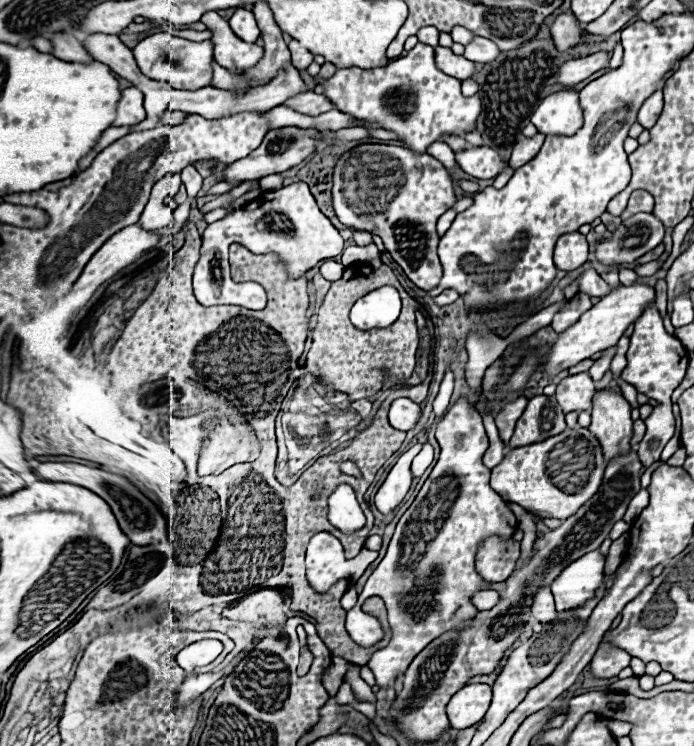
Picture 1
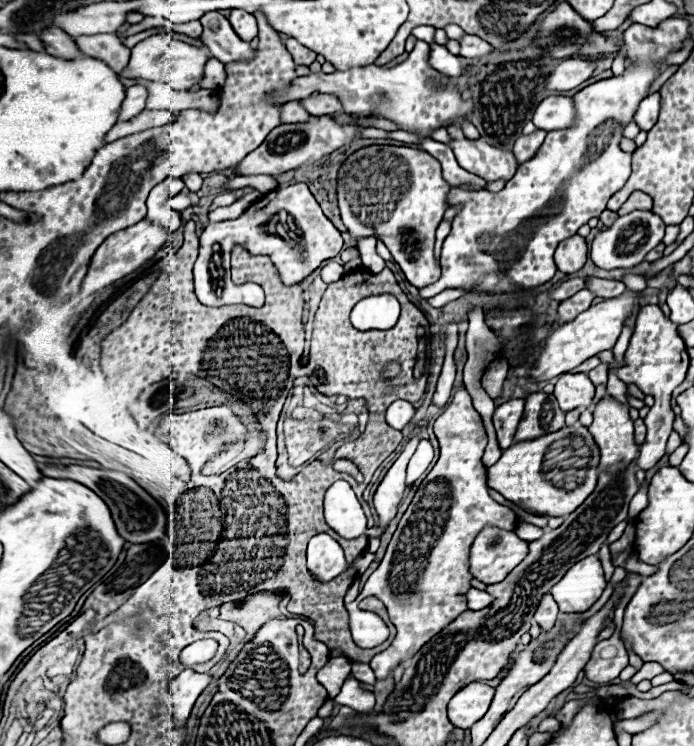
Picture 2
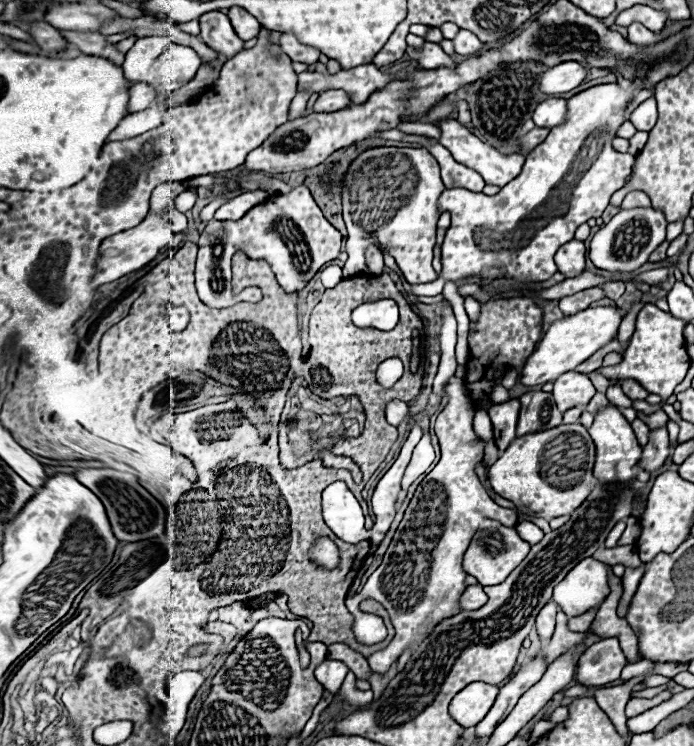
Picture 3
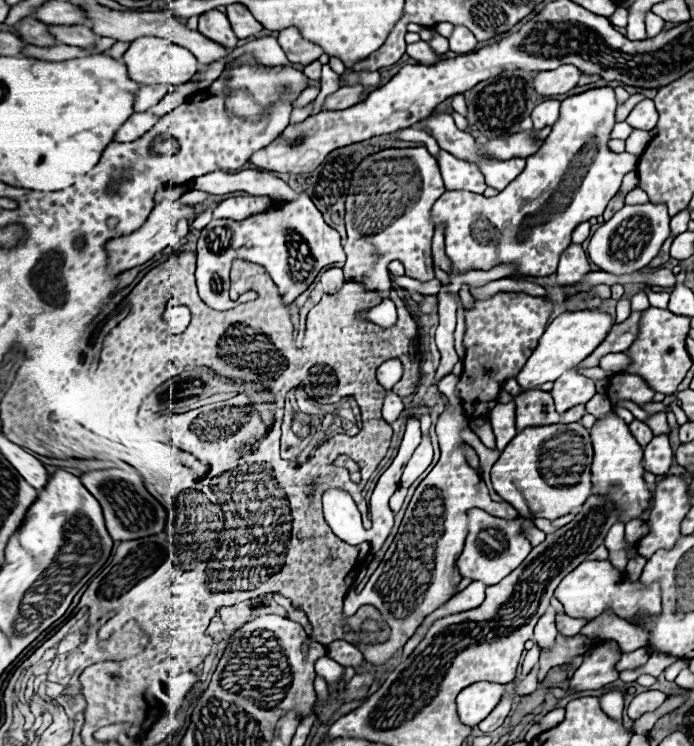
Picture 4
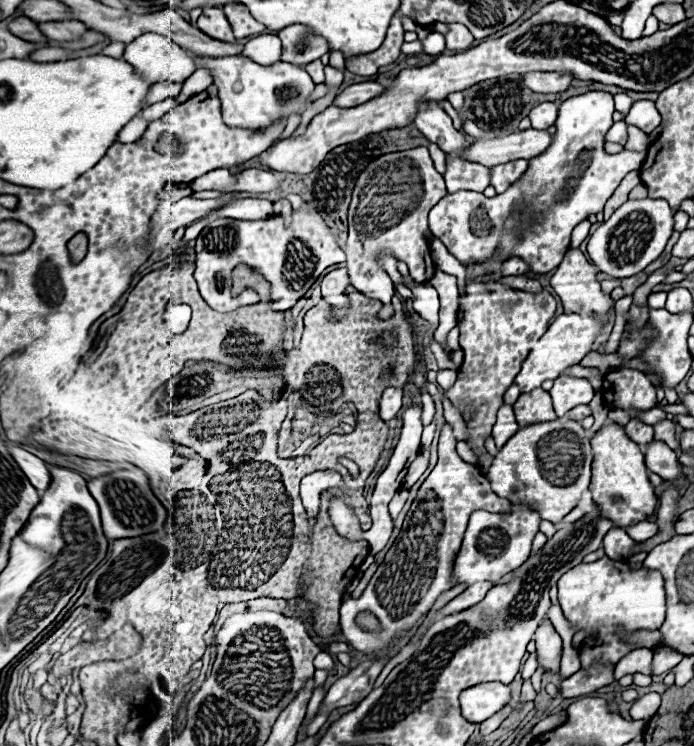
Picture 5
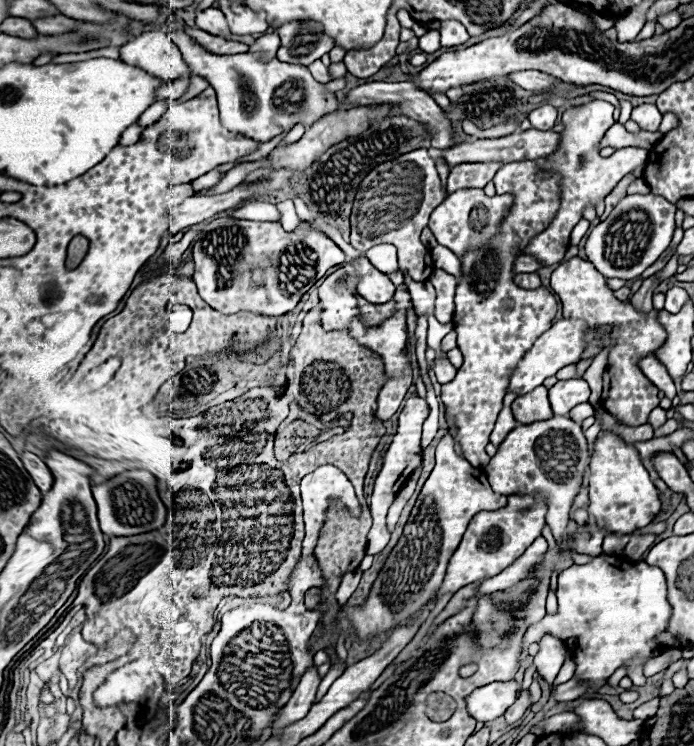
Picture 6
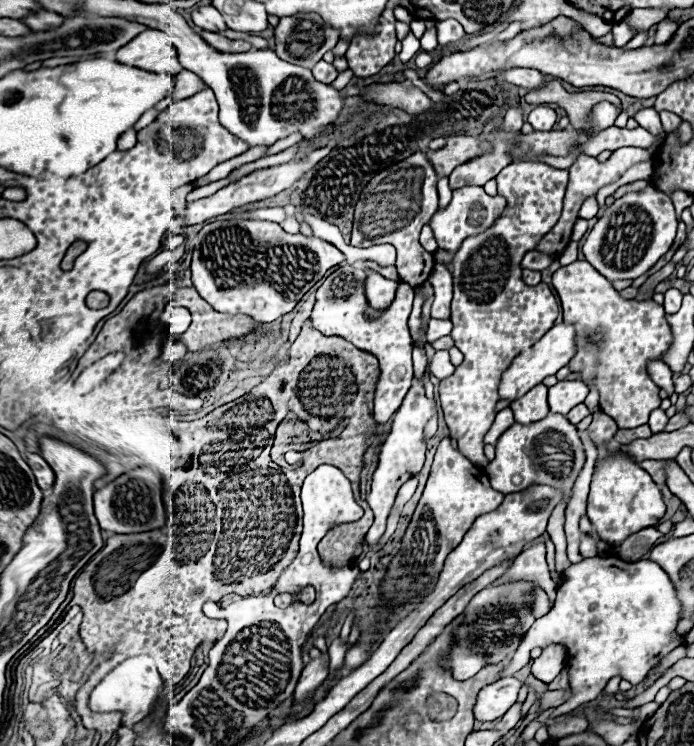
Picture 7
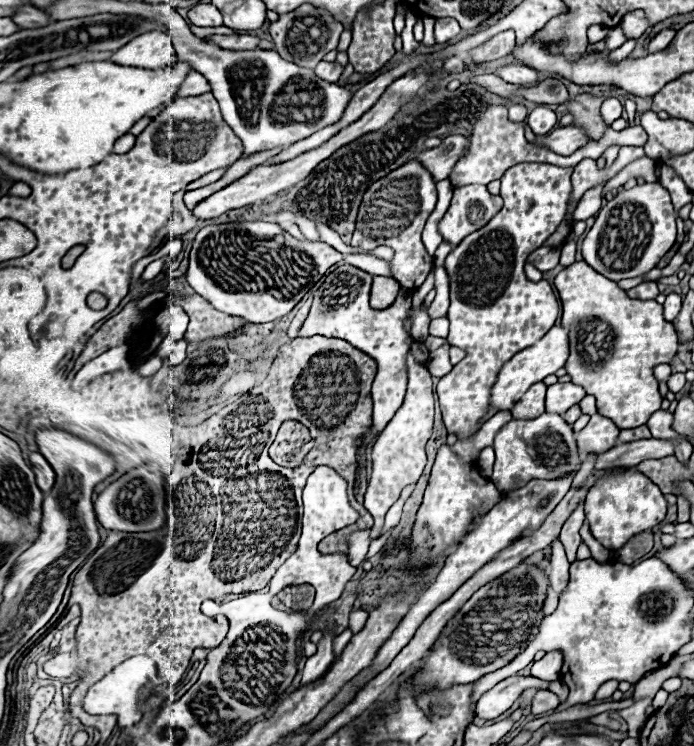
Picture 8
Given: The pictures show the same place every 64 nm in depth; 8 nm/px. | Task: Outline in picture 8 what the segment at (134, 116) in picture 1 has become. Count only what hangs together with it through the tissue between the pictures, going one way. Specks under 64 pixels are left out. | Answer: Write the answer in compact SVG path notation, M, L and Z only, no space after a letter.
M194 72L194 74L186 76L186 80L182 82L182 86L178 90L178 96L180 98L184 98L184 96L200 96L200 94L206 94L206 92L212 92L208 80L202 74Z

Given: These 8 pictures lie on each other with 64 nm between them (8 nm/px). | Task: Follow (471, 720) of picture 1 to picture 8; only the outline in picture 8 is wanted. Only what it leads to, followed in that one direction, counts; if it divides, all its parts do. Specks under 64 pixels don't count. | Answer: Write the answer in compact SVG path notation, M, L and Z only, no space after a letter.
M510 676L502 682L498 682L492 690L488 690L476 704L476 716L484 718L484 720L492 720L500 714L504 714L516 700L518 696L528 690L528 688L536 688L536 690L550 690L552 682L542 682L534 676Z

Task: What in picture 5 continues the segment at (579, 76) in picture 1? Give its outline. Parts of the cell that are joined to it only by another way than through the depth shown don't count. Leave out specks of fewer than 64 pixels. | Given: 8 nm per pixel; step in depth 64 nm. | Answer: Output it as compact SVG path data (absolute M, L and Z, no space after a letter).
M526 72L522 74L522 82L526 88L540 94L564 92L574 78L562 72Z

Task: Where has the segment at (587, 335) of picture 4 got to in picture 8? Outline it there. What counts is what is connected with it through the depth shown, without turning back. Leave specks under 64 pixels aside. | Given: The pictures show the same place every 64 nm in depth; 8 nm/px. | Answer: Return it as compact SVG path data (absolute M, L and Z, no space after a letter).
M554 325L542 340L538 340L538 344L524 348L522 352L514 354L506 364L502 364L496 382L492 386L490 410L498 410L498 412L510 410L532 384L542 382L548 374L554 374L558 368L562 368L566 364L566 358L568 358L568 330Z

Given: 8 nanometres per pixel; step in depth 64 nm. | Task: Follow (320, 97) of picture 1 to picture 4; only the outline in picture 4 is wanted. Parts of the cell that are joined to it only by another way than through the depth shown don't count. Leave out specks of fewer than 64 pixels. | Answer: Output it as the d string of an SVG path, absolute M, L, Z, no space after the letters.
M358 84L356 86L342 86L338 92L334 92L332 96L326 98L324 110L344 110L344 108L350 108L350 106L362 102L374 90L376 88L360 88Z

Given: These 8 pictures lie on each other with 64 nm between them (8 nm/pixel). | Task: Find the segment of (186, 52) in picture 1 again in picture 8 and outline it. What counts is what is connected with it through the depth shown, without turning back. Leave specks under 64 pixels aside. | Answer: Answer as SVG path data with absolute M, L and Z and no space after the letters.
M148 32L116 50L110 60L122 66L158 70L172 66L176 62L176 52L170 36L166 36L164 32Z

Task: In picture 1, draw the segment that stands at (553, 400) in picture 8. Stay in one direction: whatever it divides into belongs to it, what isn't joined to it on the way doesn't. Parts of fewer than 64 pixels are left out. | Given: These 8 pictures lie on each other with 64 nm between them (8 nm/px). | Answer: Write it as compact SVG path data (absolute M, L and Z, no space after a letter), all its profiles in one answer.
M580 372L574 376L566 376L556 386L556 400L562 406L564 412L578 412L578 410L590 410L592 408L592 396L594 396L594 382L588 376L588 372Z

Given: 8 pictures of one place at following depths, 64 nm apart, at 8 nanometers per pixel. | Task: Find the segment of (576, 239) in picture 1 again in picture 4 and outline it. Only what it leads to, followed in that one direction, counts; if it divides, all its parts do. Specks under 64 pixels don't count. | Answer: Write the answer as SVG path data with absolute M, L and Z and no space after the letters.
M570 244L562 256L560 256L560 264L558 264L558 272L556 272L556 282L560 286L572 286L576 282L582 282L586 278L586 274L590 274L590 264L586 258L586 252L582 250L580 244Z

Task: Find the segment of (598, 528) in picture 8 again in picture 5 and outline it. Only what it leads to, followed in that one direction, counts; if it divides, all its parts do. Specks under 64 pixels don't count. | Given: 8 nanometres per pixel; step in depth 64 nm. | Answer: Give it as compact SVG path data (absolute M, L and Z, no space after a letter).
M608 424L594 434L592 452L594 460L590 492L598 506L600 516L612 520L616 528L628 528L648 520L654 514L654 508L658 508L658 496L654 494L654 488L650 484L640 446L624 434L622 426Z

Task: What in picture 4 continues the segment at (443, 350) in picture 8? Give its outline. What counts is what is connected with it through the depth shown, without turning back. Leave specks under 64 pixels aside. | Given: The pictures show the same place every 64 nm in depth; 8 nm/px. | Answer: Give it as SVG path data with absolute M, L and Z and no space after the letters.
M448 374L448 376L444 376L438 382L438 390L448 396L450 404L454 406L454 412L442 412L442 416L440 416L440 420L436 424L436 432L438 432L438 440L440 440L440 460L432 468L432 472L420 482L420 486L416 488L416 492L412 496L412 502L410 502L410 506L406 510L406 516L402 520L402 526L400 526L398 536L396 536L396 550L394 550L394 554L392 556L384 556L384 560L380 562L378 570L370 576L366 588L360 594L354 594L354 596L348 594L346 600L344 600L344 616L356 614L356 610L360 606L374 606L376 610L380 610L380 614L384 616L386 624L390 626L390 638L384 644L372 644L372 646L370 644L362 644L362 646L358 646L358 650L364 654L364 658L372 666L382 666L388 658L392 658L392 654L398 648L402 648L406 644L406 640L416 632L416 628L422 624L424 616L428 616L430 612L434 612L438 606L442 606L444 602L448 602L454 596L454 588L462 580L462 576L458 574L458 568L456 568L456 560L458 560L458 556L460 556L460 552L464 548L464 540L466 540L466 534L468 534L468 516L466 516L466 512L470 508L480 508L480 510L486 510L492 516L506 518L506 520L512 520L512 518L518 516L518 512L510 504L494 502L490 498L486 482L478 476L478 472L474 468L468 466L468 462L464 458L464 452L462 452L462 444L464 442L460 438L460 428L468 424L468 418L464 416L464 410L460 406L458 396L454 394L456 384L458 384L458 376L456 374Z

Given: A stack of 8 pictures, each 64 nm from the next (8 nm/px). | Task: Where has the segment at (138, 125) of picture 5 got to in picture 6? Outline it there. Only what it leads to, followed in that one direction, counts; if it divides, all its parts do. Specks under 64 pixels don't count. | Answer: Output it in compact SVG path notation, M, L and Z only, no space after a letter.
M132 124L130 128L126 128L122 132L122 136L120 136L120 146L132 146L132 144L136 144L136 140L140 138L140 132L142 132L142 128L138 124Z

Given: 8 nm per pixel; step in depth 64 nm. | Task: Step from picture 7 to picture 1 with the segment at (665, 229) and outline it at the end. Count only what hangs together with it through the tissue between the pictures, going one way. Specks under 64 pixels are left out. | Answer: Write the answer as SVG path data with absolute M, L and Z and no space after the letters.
M638 212L634 216L630 216L628 220L622 220L622 224L610 232L608 236L600 238L596 244L596 260L604 266L614 266L614 264L632 264L636 262L640 256L644 256L646 252L654 250L664 238L664 224L648 212Z

